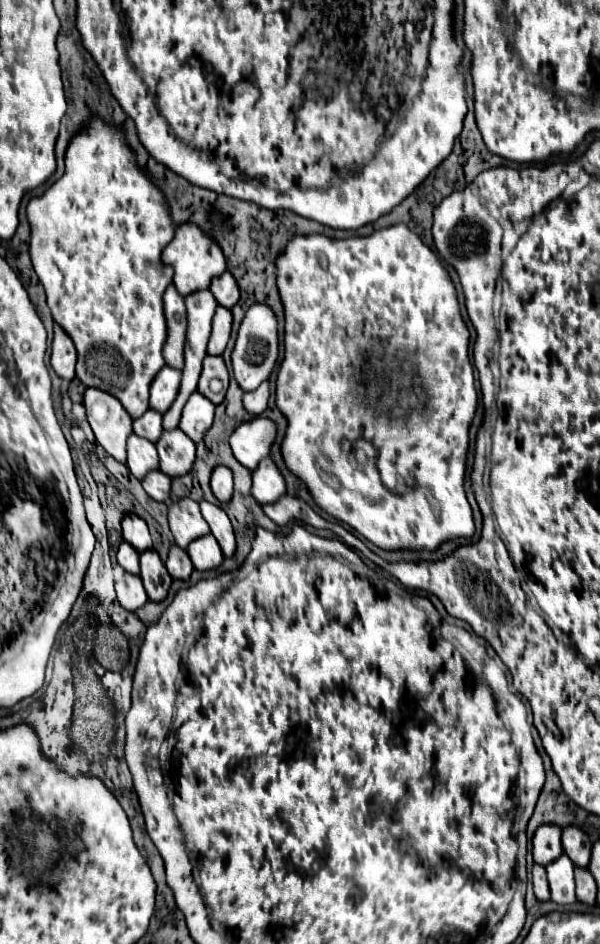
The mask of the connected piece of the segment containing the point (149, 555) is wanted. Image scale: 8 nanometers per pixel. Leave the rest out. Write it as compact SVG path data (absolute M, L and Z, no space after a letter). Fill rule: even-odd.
M147 549L141 553L141 579L147 591L147 597L151 601L161 601L167 595L167 589L171 585L171 575L167 573L167 567L159 559L155 549Z

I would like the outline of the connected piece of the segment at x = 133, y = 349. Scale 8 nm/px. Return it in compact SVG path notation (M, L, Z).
M91 115L91 121L87 121L67 145L63 177L41 197L29 201L27 219L31 225L31 263L45 287L53 319L67 331L77 347L77 377L85 387L95 387L117 397L127 413L137 419L149 409L151 381L165 365L163 345L167 341L167 319L163 313L163 293L173 281L171 265L165 265L165 279L159 279L149 263L159 263L163 247L173 239L175 221L171 221L167 197L163 197L159 185L151 181L147 169L139 169L135 151L119 149L123 143L127 143L123 127L107 125L99 115Z

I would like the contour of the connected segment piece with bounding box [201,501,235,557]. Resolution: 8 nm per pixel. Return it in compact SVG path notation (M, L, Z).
M201 501L201 513L203 513L205 521L209 523L211 533L219 541L219 545L223 549L223 555L233 557L233 553L235 553L235 535L233 535L233 527L231 527L231 521L229 521L227 513L219 505L209 503L209 501Z

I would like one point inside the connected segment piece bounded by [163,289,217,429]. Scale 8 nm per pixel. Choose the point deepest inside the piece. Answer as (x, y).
(201, 305)

